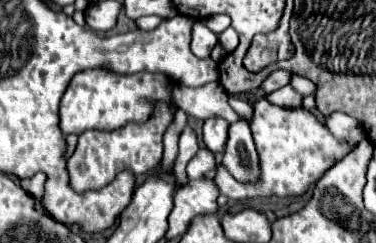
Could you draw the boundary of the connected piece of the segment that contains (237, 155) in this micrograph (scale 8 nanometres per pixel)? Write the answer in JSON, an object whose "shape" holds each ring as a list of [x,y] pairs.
{"shape":[[[229,99],[229,105],[241,117],[229,125],[229,137],[225,143],[225,153],[221,163],[237,181],[255,181],[259,171],[259,157],[251,137],[251,119],[253,107],[243,99]]]}

